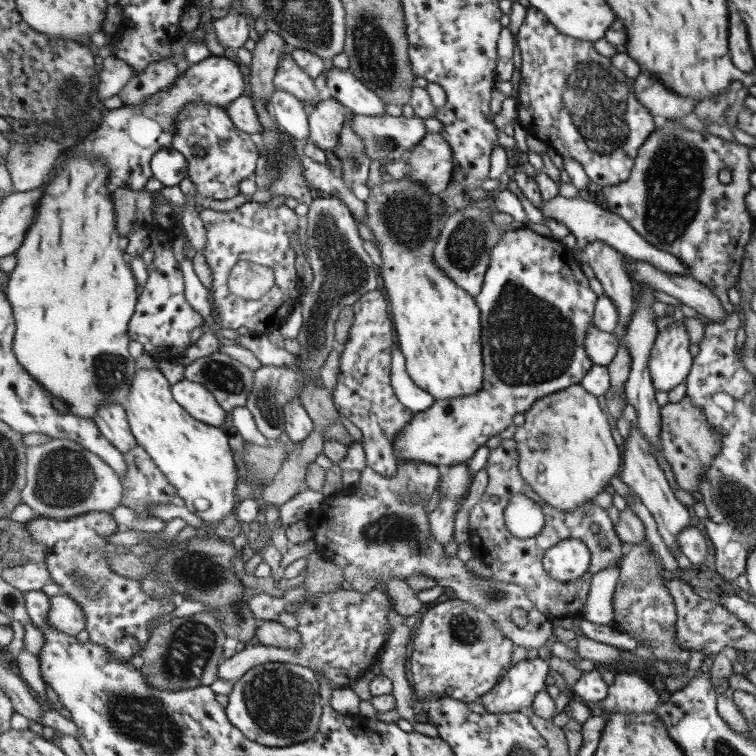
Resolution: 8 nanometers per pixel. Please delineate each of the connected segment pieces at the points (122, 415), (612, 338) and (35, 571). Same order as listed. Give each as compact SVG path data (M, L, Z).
M117 403L101 405L101 410L94 420L101 432L123 454L137 447L139 442L131 430L126 407Z
M591 326L585 340L588 347L588 356L593 360L594 365L609 367L617 357L621 348L621 338L616 332L605 332L597 326Z
M33 562L16 568L7 568L7 570L1 572L1 576L8 584L19 588L19 591L23 591L26 594L32 591L41 591L41 588L49 580L53 580L48 568L43 570L39 564Z

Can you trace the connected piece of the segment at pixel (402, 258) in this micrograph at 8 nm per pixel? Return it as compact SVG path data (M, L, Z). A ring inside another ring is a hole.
M390 176L381 184L368 184L366 227L379 240L382 267L380 276L390 302L396 338L406 357L406 369L411 378L431 394L434 400L449 400L481 392L485 388L484 337L481 309L476 297L461 288L437 263L434 252L445 225L444 194L429 191L427 185L413 181L411 177Z

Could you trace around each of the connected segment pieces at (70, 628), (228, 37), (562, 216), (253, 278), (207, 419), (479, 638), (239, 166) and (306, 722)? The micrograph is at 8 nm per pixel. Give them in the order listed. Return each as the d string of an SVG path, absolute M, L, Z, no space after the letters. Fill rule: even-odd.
M60 592L51 598L50 624L60 632L77 636L88 626L83 608L67 594Z
M229 12L225 17L215 20L214 27L219 43L225 48L229 47L233 54L235 50L243 47L250 37L255 37L251 23L243 13Z
M557 195L551 200L543 201L542 211L540 212L543 216L557 220L557 222L566 225L570 229L572 234L578 238L581 253L585 252L587 244L601 240L609 243L625 256L649 262L649 264L657 266L663 272L671 272L671 274L679 274L679 276L691 275L689 265L683 263L683 260L679 259L675 254L647 241L625 218L611 212L609 209L601 208L599 204L585 199L585 196L584 198L565 198L565 196Z
M244 260L239 261L227 280L227 286L235 296L247 300L259 300L273 288L275 273L269 266Z
M183 379L172 385L173 396L193 415L211 426L228 427L230 413L217 401L216 395L200 382Z
M452 598L427 605L419 615L418 623L413 630L411 663L411 678L414 694L422 702L432 697L450 697L460 699L465 703L478 703L481 698L492 693L499 682L501 670L507 672L511 668L511 654L514 642L503 635L487 612L472 603Z
M193 102L176 122L177 134L172 143L185 156L188 163L188 178L197 186L197 192L202 197L215 200L227 200L241 194L241 182L256 172L261 162L261 155L253 142L253 136L240 130L233 123L225 107ZM195 148L201 148L206 155L201 158L195 154Z
M280 660L253 667L243 678L235 682L228 698L229 705L226 710L229 720L247 738L271 747L293 746L315 737L320 729L321 715L325 708L325 703L319 696L319 682L315 671L311 667L284 663Z

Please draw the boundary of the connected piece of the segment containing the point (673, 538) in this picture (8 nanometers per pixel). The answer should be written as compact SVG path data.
M635 426L635 428L631 430L631 438L627 440L620 480L641 498L642 503L654 517L658 527L658 533L666 543L668 550L672 555L677 556L677 552L682 553L681 543L679 543L679 534L691 524L691 512L687 509L688 506L679 502L679 498L677 498L675 492L671 490L665 472L663 472L661 466L657 464L655 456L649 452L650 444L643 434L641 434L641 430L639 432L638 428L639 426Z

